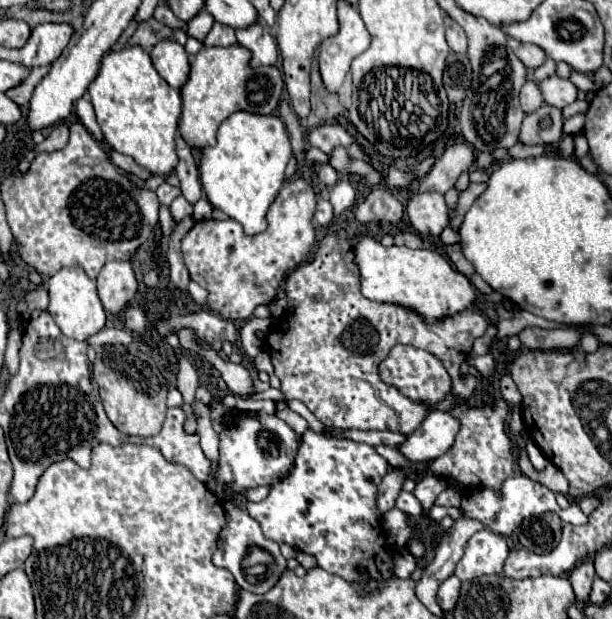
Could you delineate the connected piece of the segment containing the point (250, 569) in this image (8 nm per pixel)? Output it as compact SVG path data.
M227 502L225 512L227 512L227 528L221 532L221 538L219 538L221 546L213 554L213 564L227 568L235 576L235 582L239 584L241 590L247 590L253 594L269 592L277 584L277 580L281 578L287 566L285 558L279 552L279 544L273 540L267 540L261 532L261 526L237 504Z

